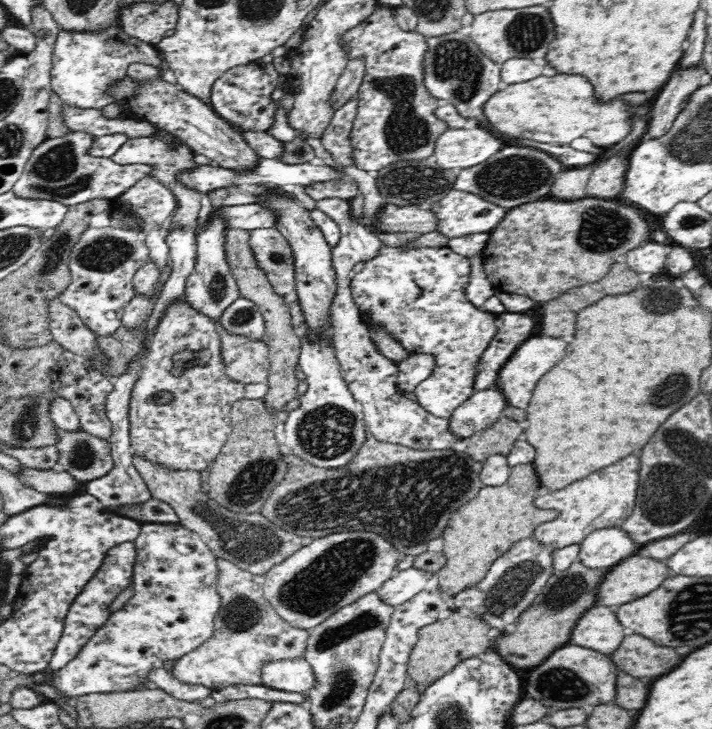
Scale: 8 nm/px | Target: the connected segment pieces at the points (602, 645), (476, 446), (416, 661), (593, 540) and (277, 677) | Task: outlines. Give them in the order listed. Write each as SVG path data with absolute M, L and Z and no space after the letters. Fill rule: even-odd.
M608 606L588 610L575 628L569 643L611 655L622 644L624 630L618 622L614 609Z
M501 416L492 426L467 439L465 452L481 463L495 454L506 457L522 433L524 429L518 425L518 421Z
M454 612L453 616L428 624L419 629L418 641L414 644L408 658L407 674L409 682L416 684L418 693L422 694L426 687L451 672L463 659L484 654L494 647L494 632L479 618L463 618Z
M606 527L590 533L581 542L578 560L592 569L610 569L636 554L639 548L621 527Z
M304 656L267 663L263 667L261 678L262 685L284 692L305 694L316 686L314 672Z

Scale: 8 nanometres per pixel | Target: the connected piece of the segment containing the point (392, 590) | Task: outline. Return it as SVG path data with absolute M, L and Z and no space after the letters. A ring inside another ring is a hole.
M414 567L396 571L376 590L376 593L383 603L394 608L426 590L426 582L430 576L422 569Z

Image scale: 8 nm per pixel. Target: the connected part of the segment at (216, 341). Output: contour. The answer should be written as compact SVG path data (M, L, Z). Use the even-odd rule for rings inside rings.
M184 297L179 301L174 301L165 308L165 313L163 314L163 317L160 317L154 334L149 336L147 355L145 356L138 380L135 382L134 388L132 389L132 397L129 403L129 433L133 454L135 454L135 456L141 456L144 460L149 460L156 464L163 464L163 466L173 468L174 470L195 470L196 472L206 470L218 456L220 449L224 446L224 443L230 436L232 430L231 410L241 399L244 399L244 384L241 382L234 382L226 376L225 366L221 359L221 338L217 333L217 327L214 322L210 320L210 317L206 317L206 315L198 313L196 309L190 308L188 301L186 301ZM178 352L190 352L190 356L186 356L186 358L174 358ZM194 352L198 352L198 358L192 358Z

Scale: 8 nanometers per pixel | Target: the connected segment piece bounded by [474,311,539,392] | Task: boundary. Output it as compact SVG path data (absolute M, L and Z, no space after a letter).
M502 312L497 314L498 332L482 353L474 374L474 392L495 388L502 366L510 360L514 350L532 335L536 317L516 313Z

